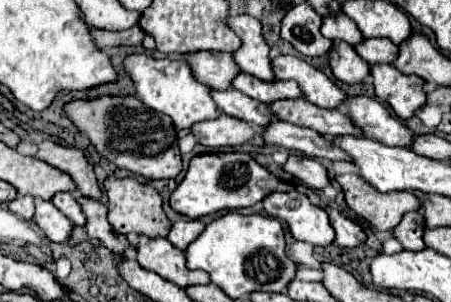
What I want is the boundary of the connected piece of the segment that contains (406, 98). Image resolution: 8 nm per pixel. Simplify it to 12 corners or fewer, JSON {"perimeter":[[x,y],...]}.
{"perimeter":[[370,68],[376,98],[408,120],[426,104],[422,78]]}

